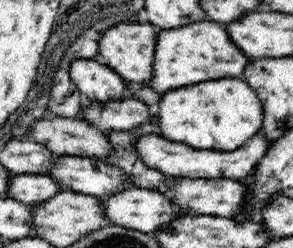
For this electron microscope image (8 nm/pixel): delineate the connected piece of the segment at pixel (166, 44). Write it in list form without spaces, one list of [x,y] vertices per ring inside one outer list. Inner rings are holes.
[[[211,20],[161,30],[157,39],[154,75],[148,86],[158,93],[166,93],[179,86],[195,85],[205,80],[241,78],[249,60],[243,51],[231,42],[227,32],[226,25]]]

